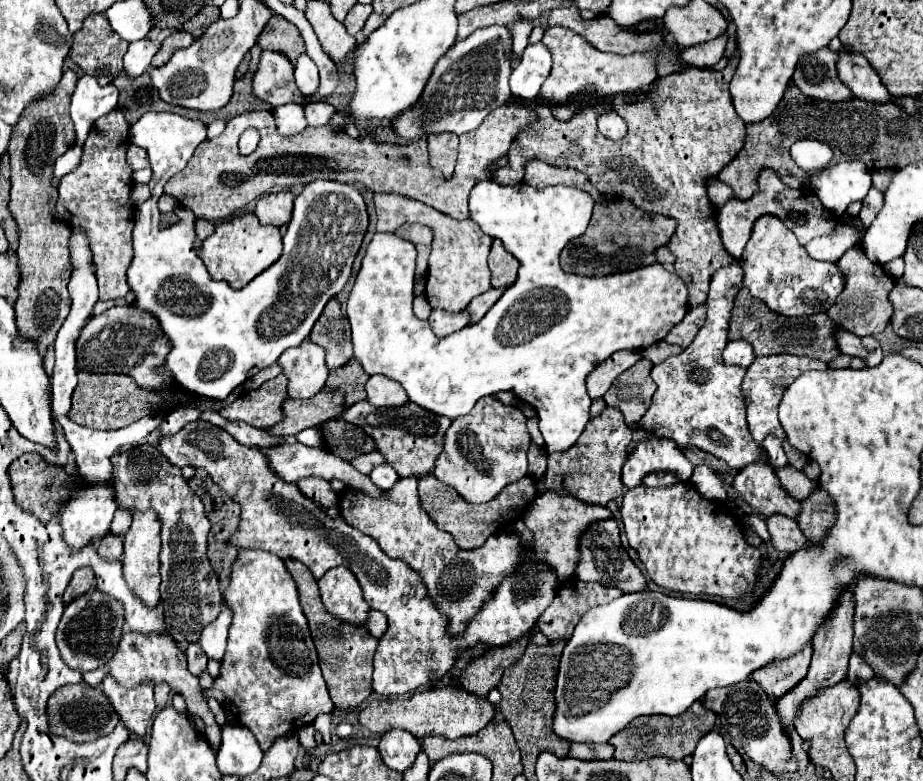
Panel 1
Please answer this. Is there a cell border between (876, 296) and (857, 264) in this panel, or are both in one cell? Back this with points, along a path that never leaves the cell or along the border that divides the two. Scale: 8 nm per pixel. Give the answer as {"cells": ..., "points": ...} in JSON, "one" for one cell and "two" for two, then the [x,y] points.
{"cells":"one","points":[[863,282]]}

